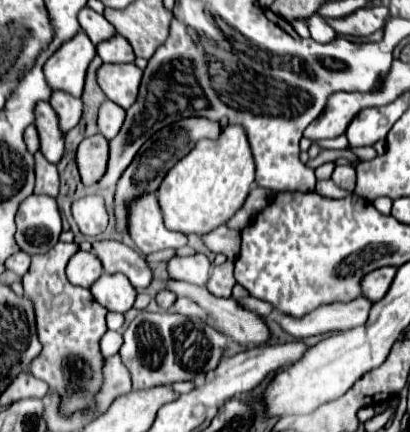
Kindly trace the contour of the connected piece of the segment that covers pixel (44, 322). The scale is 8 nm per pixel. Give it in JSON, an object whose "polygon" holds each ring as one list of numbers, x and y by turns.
{"polygon":[[59,242,49,252,41,256,31,256,31,266,23,276,25,296,33,300,37,336,43,346,41,354,31,364,31,374,45,380,51,390,59,392,61,412,65,414,73,414,75,410,93,404,93,396,103,382,103,356,99,352,99,340,107,332,107,310,93,300,87,288,77,288,69,284,65,276,65,266,73,252,77,252,77,248,77,244]]}

